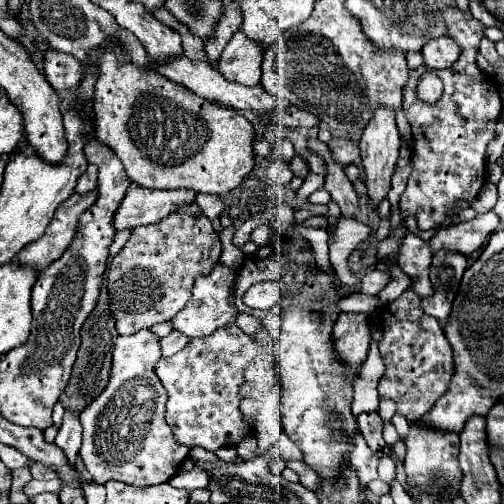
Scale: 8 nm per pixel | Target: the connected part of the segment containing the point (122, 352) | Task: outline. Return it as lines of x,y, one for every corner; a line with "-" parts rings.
149,329
119,337
113,349
111,375
105,391
79,415
83,427
79,455
97,485
105,485
107,481
123,481
127,485
165,483
177,473
189,453
189,447
179,445
173,439
171,427
165,423
167,393
155,373
159,359
159,337

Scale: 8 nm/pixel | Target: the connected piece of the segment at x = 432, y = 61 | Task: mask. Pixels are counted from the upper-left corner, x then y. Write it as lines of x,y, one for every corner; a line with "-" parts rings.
441,37
437,41
429,41
423,49
423,59
429,69
447,69
459,57
459,47
449,37

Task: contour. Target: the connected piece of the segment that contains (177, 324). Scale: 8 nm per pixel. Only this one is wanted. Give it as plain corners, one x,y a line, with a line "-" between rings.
217,263
215,269
213,269
213,273
209,277
199,277
195,281
191,299
171,319
173,329
179,331
179,333
183,333
183,335
187,335
187,337
203,337
203,335
211,335
219,327
235,323
237,309
233,305
233,283
235,283
235,271
227,269
223,263

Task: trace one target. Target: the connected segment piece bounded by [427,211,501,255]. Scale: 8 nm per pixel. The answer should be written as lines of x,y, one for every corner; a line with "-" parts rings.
487,211
483,215
477,215
473,221
465,221
459,225
449,225
449,227
437,229
435,235
427,243
433,253
445,249
451,253
471,255
499,227
501,227
501,221
497,219
497,215
493,211

